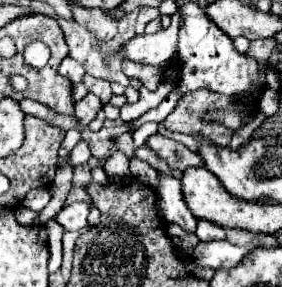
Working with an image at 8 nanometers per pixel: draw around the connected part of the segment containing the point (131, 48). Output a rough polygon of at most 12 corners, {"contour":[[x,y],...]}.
{"contour":[[180,20],[120,48],[132,62],[164,68],[178,54]]}

